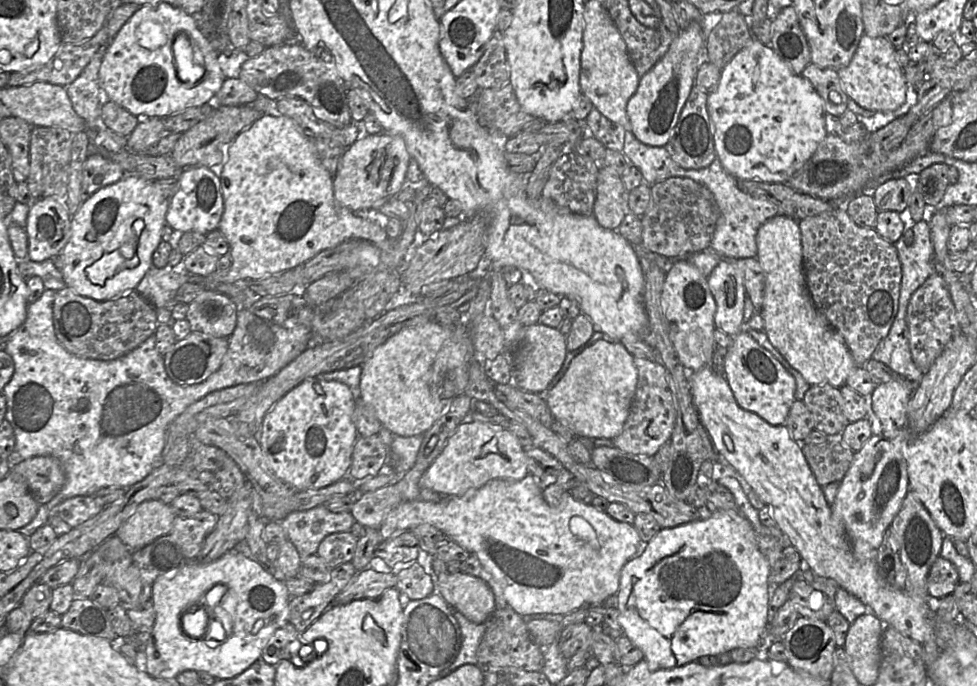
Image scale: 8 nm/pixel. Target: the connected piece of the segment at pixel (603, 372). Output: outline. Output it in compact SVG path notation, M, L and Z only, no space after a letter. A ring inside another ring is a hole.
M597 340L576 355L563 377L546 392L545 400L554 417L578 436L615 439L622 433L636 392L638 371L633 356L619 341Z

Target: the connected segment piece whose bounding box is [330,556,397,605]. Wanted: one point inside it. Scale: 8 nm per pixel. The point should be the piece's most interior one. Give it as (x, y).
(369, 583)

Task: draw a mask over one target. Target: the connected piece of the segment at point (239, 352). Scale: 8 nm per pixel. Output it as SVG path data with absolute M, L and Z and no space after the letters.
M45 288L39 299L28 304L24 323L7 338L4 346L4 350L14 361L13 376L3 389L6 399L5 420L11 424L15 436L15 448L8 460L13 467L20 461L35 456L54 456L63 464L66 476L62 489L49 502L39 505L31 522L18 530L27 538L47 523L51 510L64 500L75 496L91 496L103 488L127 488L142 481L163 463L166 429L188 406L213 391L262 382L274 376L309 347L311 338L311 323L292 323L287 320L284 325L269 324L274 333L274 343L269 348L260 348L249 327L251 324L266 321L248 309L239 309L236 327L227 338L228 350L220 368L201 383L179 385L167 375L164 355L157 351L154 335L128 354L114 360L81 358L68 352L59 343L54 331L55 294L56 291Z

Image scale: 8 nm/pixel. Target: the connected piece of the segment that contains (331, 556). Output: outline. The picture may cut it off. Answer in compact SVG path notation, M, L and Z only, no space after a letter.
M350 531L329 534L320 542L315 555L332 569L339 564L352 561L357 540Z

